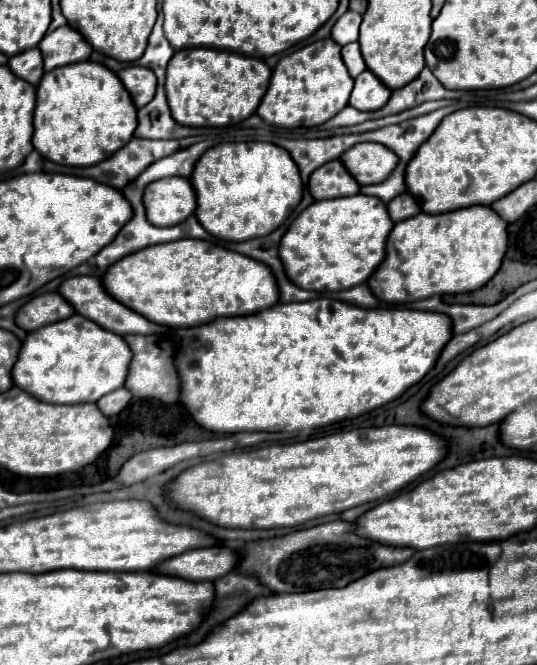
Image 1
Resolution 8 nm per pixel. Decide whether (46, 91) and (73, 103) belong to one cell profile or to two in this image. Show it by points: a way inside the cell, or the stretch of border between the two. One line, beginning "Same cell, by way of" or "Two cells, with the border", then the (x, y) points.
Same cell, by way of (60, 96)

